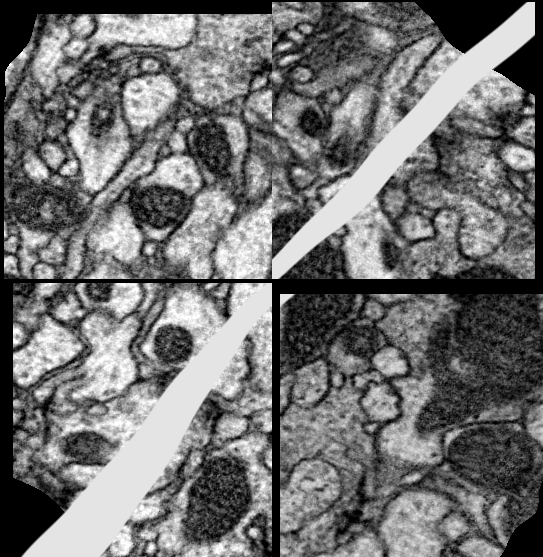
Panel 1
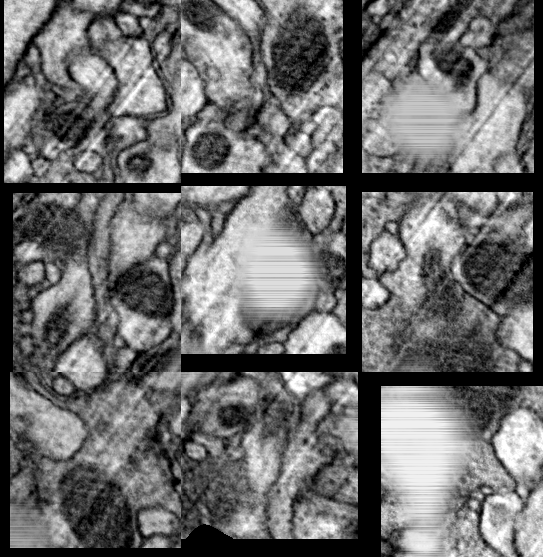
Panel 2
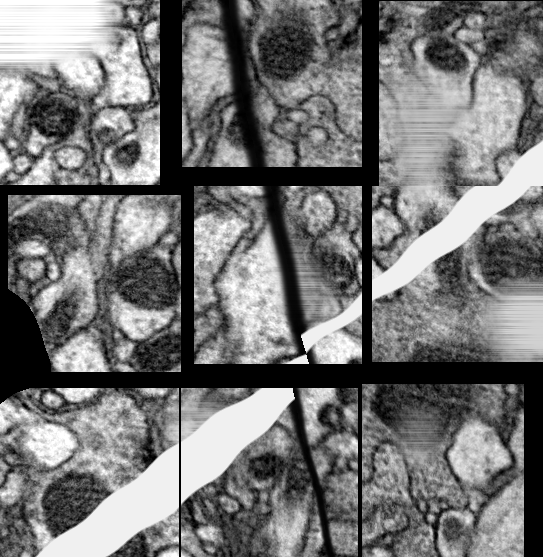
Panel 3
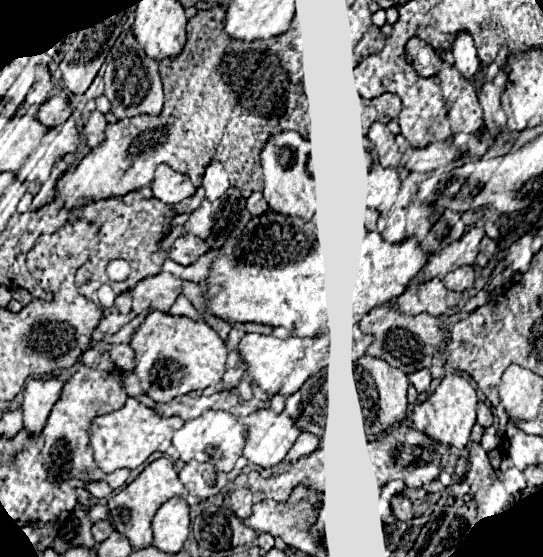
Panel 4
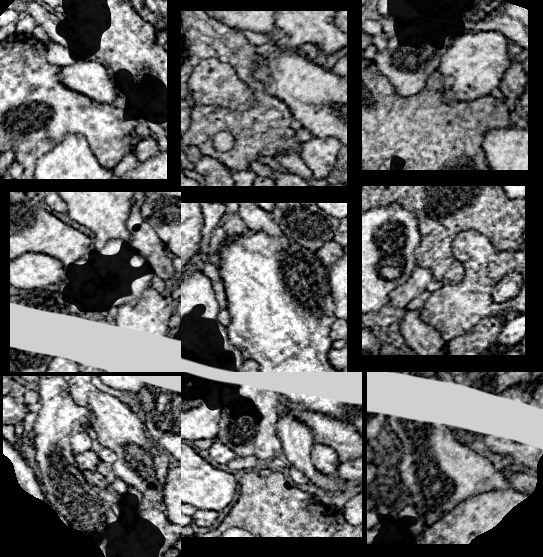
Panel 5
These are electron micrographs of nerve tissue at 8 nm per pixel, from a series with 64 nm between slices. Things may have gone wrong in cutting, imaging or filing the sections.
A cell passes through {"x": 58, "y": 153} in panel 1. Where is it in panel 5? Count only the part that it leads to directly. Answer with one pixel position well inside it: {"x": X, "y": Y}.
{"x": 89, "y": 461}

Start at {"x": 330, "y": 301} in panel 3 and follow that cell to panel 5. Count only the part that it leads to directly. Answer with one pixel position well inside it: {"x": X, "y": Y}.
{"x": 329, "y": 254}

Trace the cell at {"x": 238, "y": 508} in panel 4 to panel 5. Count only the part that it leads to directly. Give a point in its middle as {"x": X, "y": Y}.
{"x": 63, "y": 366}

